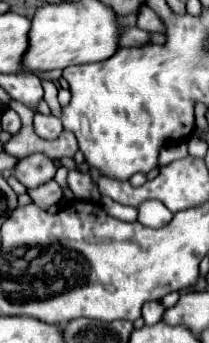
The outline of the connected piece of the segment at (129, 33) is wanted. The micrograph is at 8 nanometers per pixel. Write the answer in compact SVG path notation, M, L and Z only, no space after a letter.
M124 27L120 37L122 47L144 47L144 43L150 43L148 31L142 31L138 27Z

